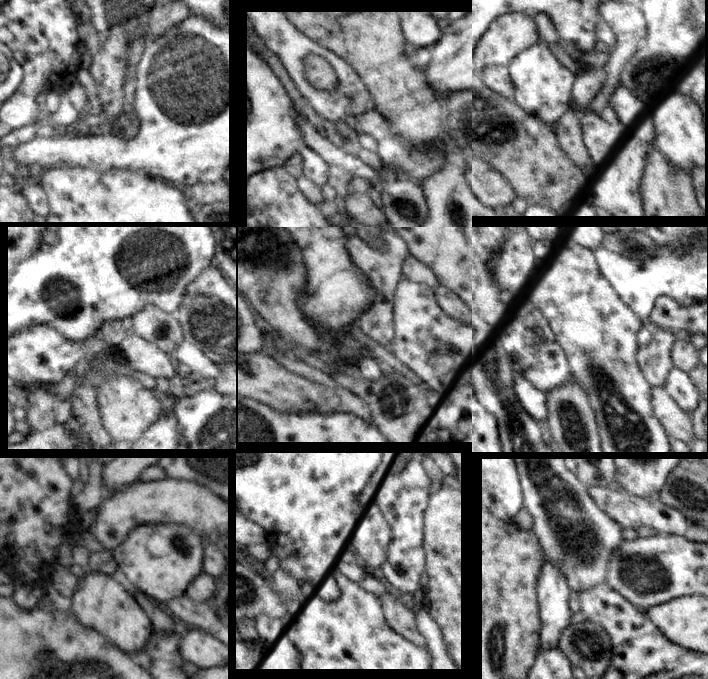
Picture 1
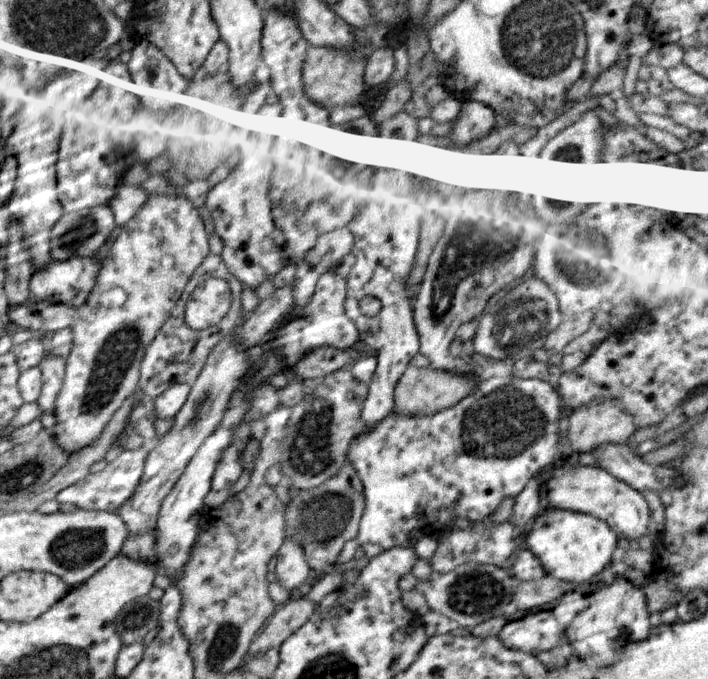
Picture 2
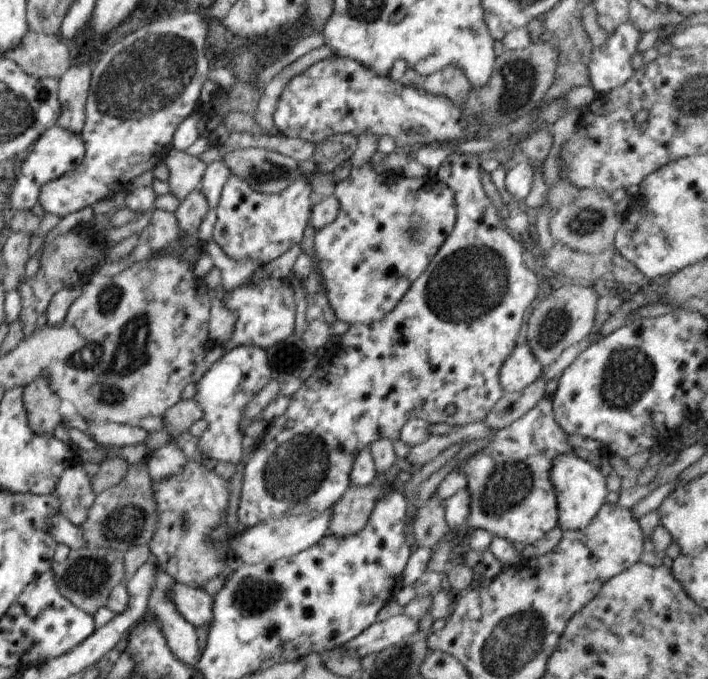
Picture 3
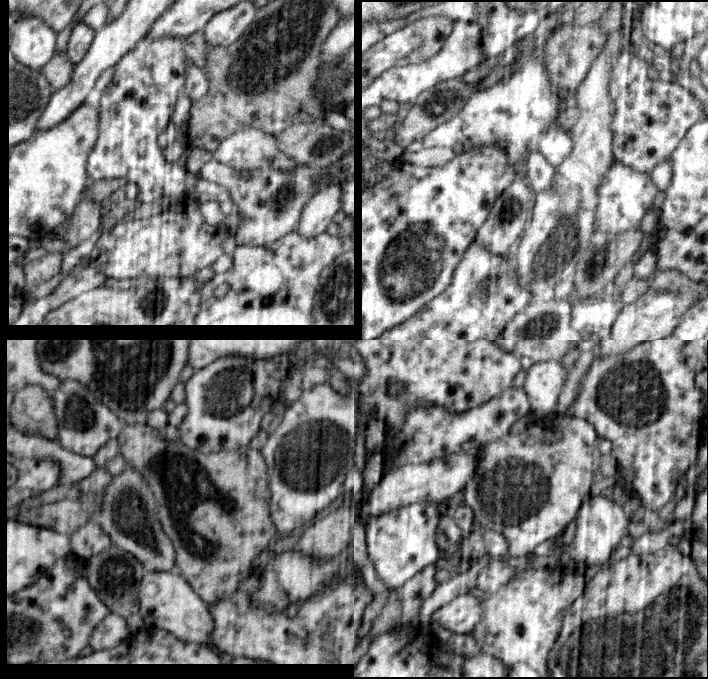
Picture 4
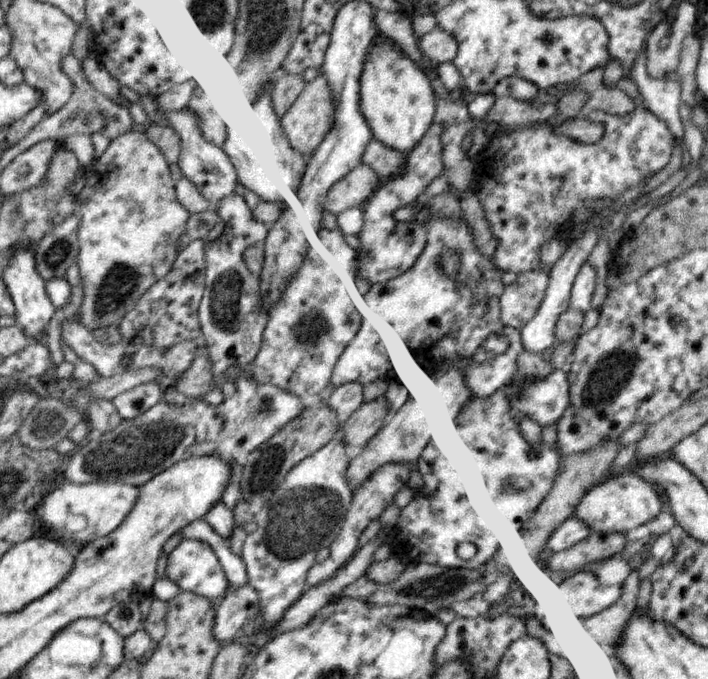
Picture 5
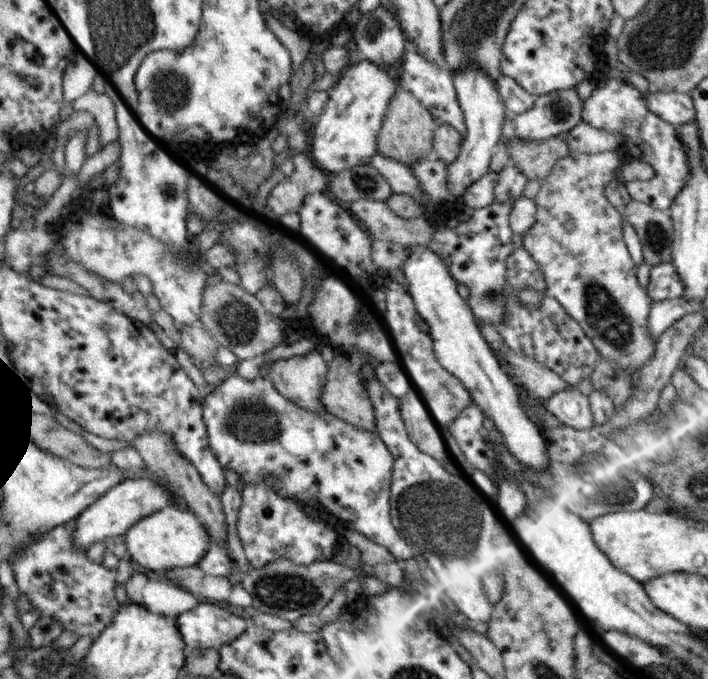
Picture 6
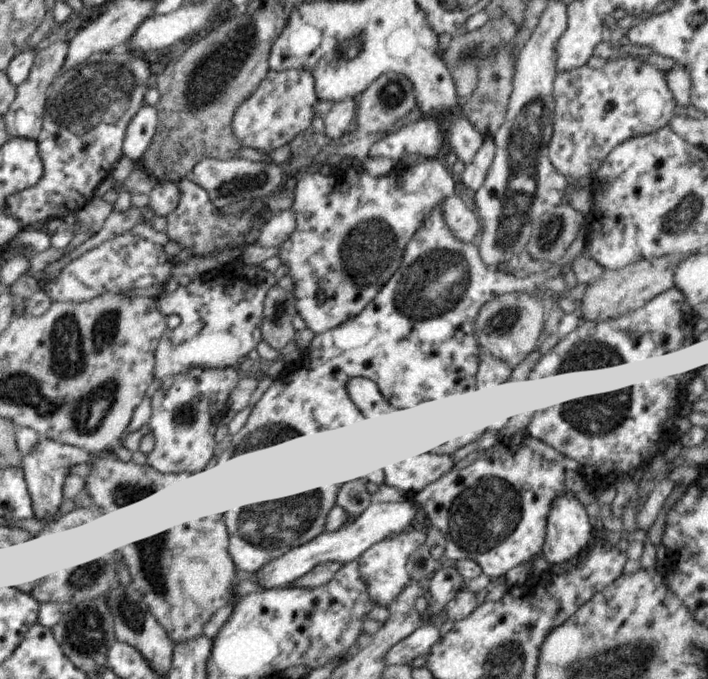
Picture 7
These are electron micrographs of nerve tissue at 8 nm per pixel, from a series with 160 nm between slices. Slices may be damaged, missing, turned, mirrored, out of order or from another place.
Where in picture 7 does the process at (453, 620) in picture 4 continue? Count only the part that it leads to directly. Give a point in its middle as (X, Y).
(426, 636)

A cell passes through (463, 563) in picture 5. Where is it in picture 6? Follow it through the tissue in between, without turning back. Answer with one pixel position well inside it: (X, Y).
(269, 529)

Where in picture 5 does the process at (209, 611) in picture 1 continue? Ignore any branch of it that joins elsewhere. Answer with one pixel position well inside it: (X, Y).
(596, 548)

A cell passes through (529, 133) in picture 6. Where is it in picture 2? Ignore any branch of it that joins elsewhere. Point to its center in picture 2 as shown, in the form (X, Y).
(158, 81)

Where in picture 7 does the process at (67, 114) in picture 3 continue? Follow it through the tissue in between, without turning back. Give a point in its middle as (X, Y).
(24, 119)

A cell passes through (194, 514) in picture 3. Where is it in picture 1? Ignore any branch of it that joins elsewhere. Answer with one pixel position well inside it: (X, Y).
(491, 566)

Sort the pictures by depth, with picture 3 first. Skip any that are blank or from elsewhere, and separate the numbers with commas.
3, 7, 4, 1, 2, 6, 5

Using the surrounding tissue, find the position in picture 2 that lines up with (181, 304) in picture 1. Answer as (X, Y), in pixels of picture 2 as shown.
(560, 296)

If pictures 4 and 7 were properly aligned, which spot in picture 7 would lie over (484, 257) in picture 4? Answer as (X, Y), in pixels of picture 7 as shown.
(434, 258)

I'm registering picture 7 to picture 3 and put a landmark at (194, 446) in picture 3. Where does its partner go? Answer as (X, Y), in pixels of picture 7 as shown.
(160, 456)

